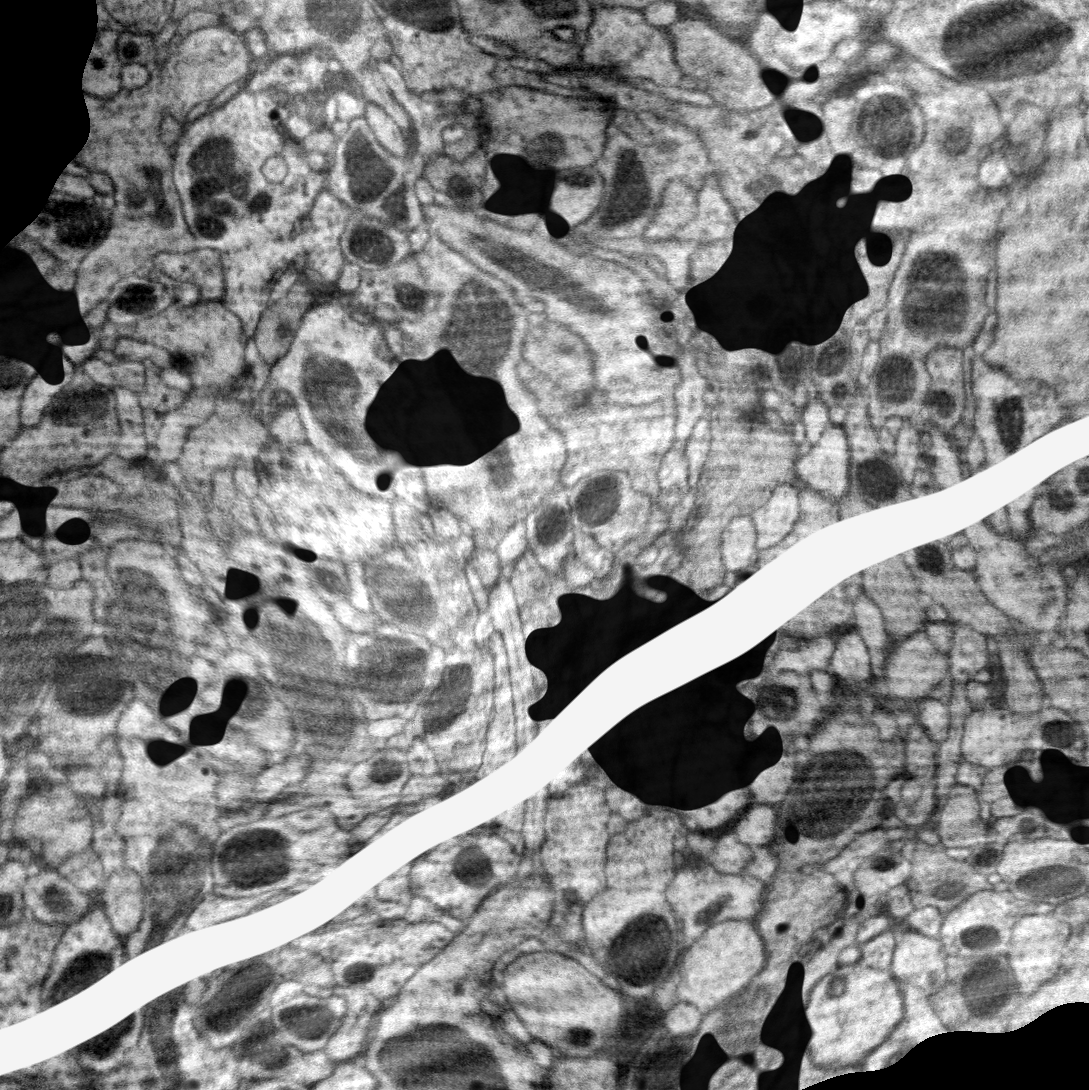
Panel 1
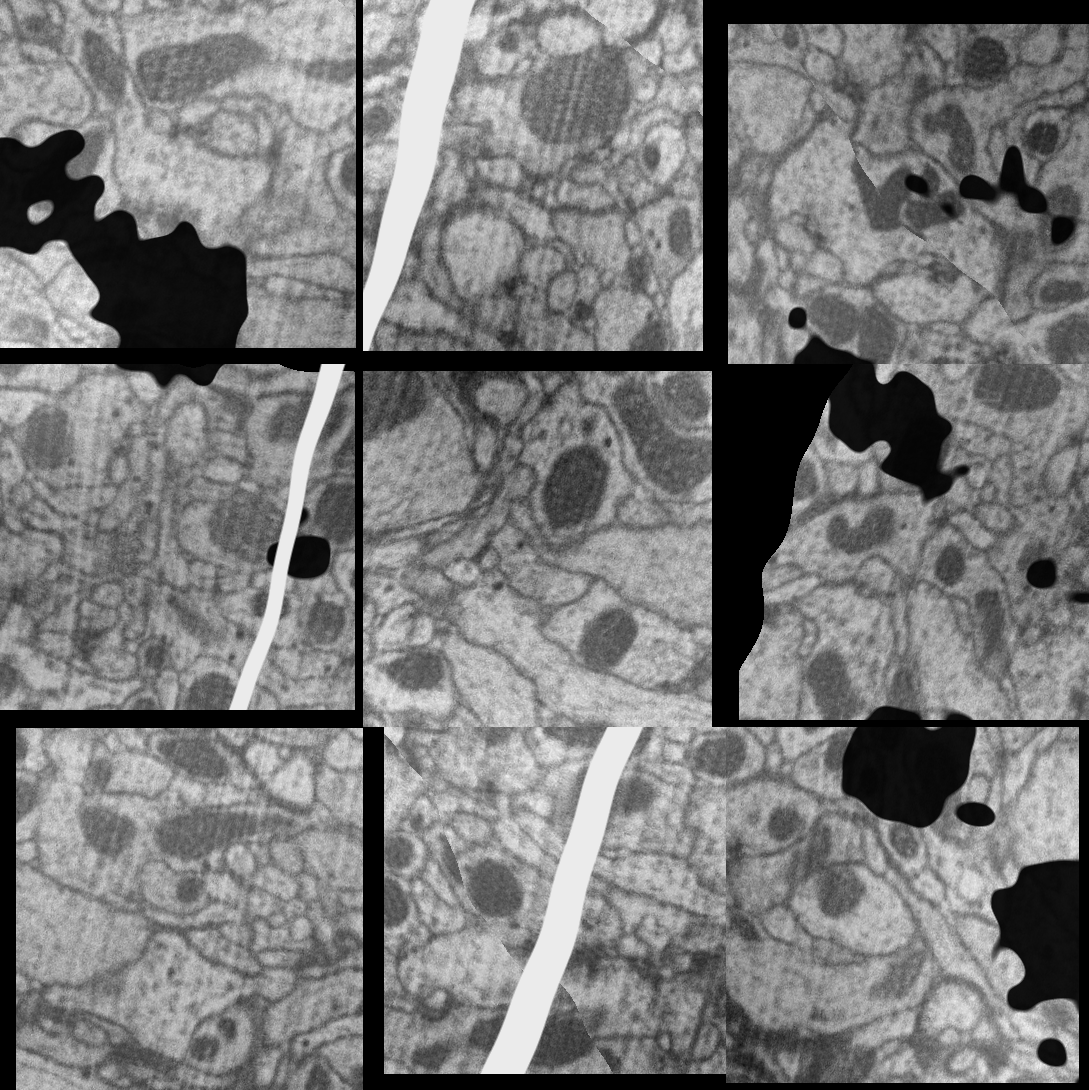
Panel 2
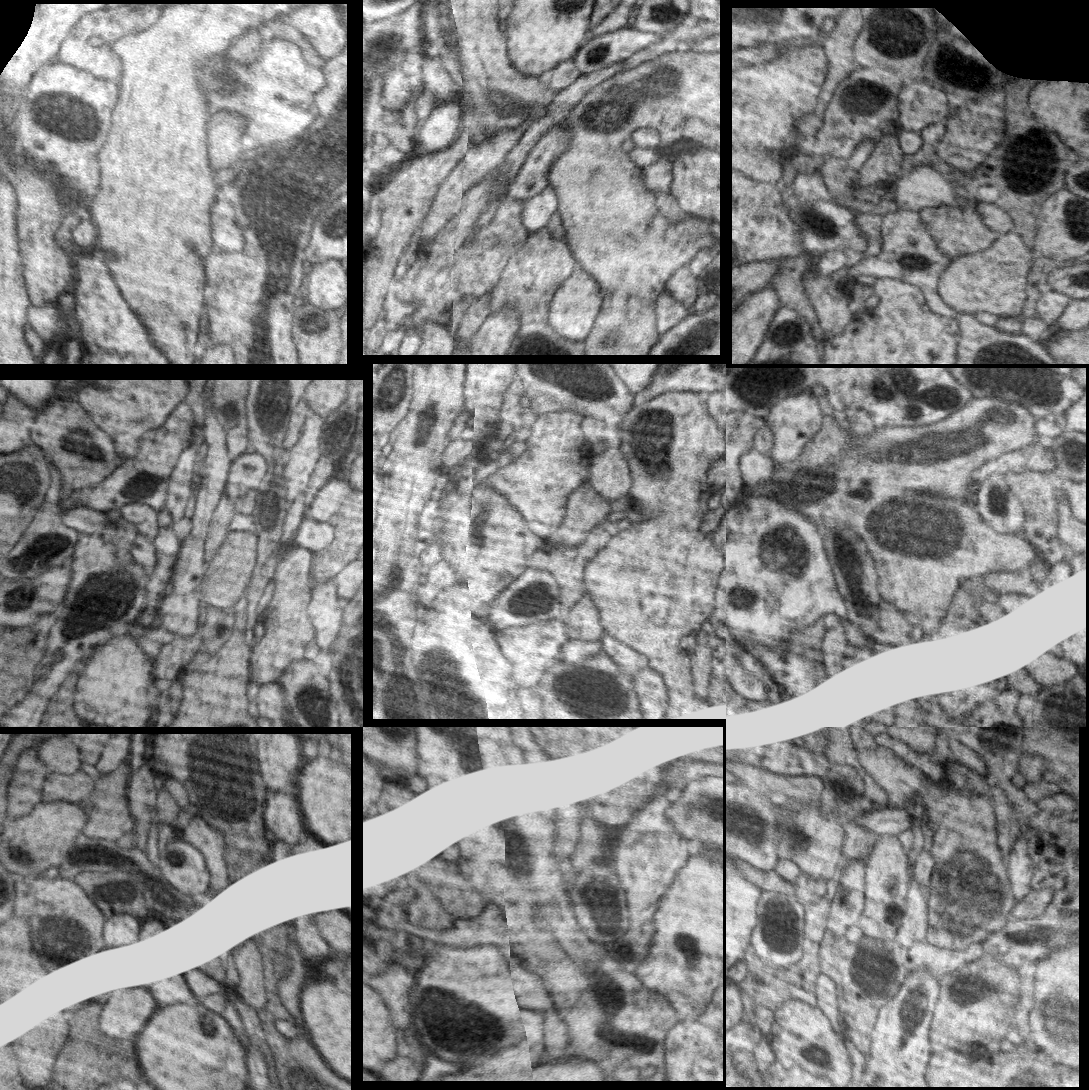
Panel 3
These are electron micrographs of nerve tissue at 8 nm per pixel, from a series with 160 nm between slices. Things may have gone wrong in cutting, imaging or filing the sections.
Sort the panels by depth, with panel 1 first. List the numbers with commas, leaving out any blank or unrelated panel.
1, 2, 3

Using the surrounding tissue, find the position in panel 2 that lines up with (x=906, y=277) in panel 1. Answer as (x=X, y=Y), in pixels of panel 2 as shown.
(x=117, y=813)

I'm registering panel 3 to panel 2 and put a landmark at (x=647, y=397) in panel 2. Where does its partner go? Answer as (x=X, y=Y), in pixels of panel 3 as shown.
(x=334, y=173)

